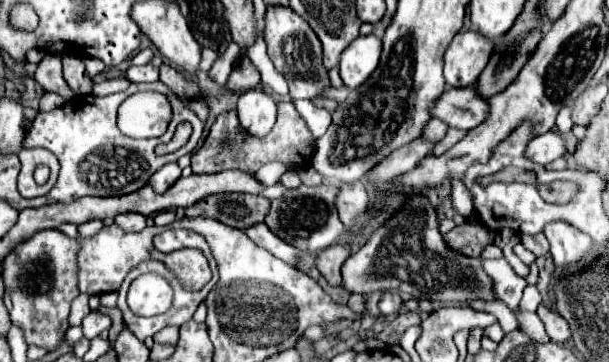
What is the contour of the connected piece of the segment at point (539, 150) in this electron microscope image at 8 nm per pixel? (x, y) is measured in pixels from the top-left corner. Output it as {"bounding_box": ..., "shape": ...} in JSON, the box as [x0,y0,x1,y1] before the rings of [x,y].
{"bounding_box":[527,131,567,165],"shape":[[[547,131],[543,135],[537,135],[529,145],[527,145],[527,157],[535,163],[547,165],[567,153],[565,147],[565,137],[555,131]]]}

